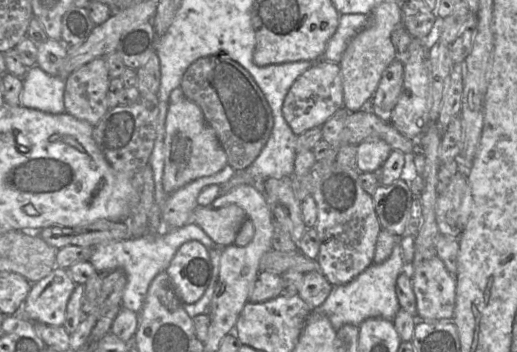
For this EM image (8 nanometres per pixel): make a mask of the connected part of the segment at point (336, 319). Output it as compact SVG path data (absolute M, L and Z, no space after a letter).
M399 241L393 247L391 255L381 264L372 263L352 281L333 286L326 300L313 311L323 313L337 331L344 324L359 326L368 318L383 318L393 321L400 309L396 296L396 280L399 274L407 269L402 257Z

